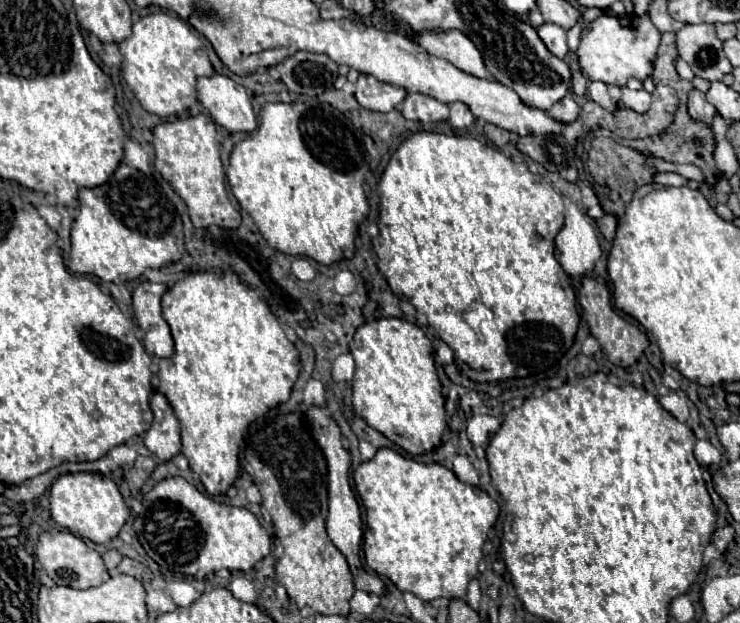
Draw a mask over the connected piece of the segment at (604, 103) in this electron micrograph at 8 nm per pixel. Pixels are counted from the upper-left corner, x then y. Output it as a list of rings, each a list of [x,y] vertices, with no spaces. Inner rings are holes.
[[[591,81],[589,83],[589,95],[595,103],[599,103],[601,107],[609,109],[609,111],[615,111],[615,103],[611,101],[609,93],[607,93],[607,87],[601,83],[601,81]]]

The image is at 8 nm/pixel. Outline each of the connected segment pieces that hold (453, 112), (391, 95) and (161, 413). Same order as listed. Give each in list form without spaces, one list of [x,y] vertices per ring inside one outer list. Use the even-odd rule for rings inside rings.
[[[451,103],[449,105],[449,123],[455,129],[465,129],[475,121],[475,117],[471,115],[471,111],[463,105],[463,103]]]
[[[359,75],[355,87],[357,87],[355,89],[357,103],[363,109],[377,111],[377,113],[393,111],[403,101],[403,97],[407,95],[405,89],[393,87],[389,83],[381,83],[371,75]]]
[[[161,393],[151,395],[153,423],[145,433],[145,447],[159,459],[159,463],[167,463],[177,453],[181,453],[179,439],[179,421],[169,405],[169,401]]]

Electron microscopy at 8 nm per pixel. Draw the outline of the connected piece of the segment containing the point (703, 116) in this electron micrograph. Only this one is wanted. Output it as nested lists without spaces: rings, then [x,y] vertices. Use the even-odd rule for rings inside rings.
[[[691,89],[689,101],[687,101],[687,109],[689,109],[689,117],[693,121],[701,121],[705,125],[711,125],[713,115],[717,113],[715,107],[705,99],[705,93],[699,91],[699,89]]]

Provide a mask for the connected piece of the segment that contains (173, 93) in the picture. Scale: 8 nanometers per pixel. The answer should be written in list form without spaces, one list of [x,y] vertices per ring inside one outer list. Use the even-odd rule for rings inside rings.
[[[168,12],[151,13],[133,23],[131,37],[121,41],[119,49],[123,55],[123,79],[143,109],[159,117],[175,117],[191,109],[199,102],[195,91],[197,79],[215,73],[203,39],[183,19]]]

